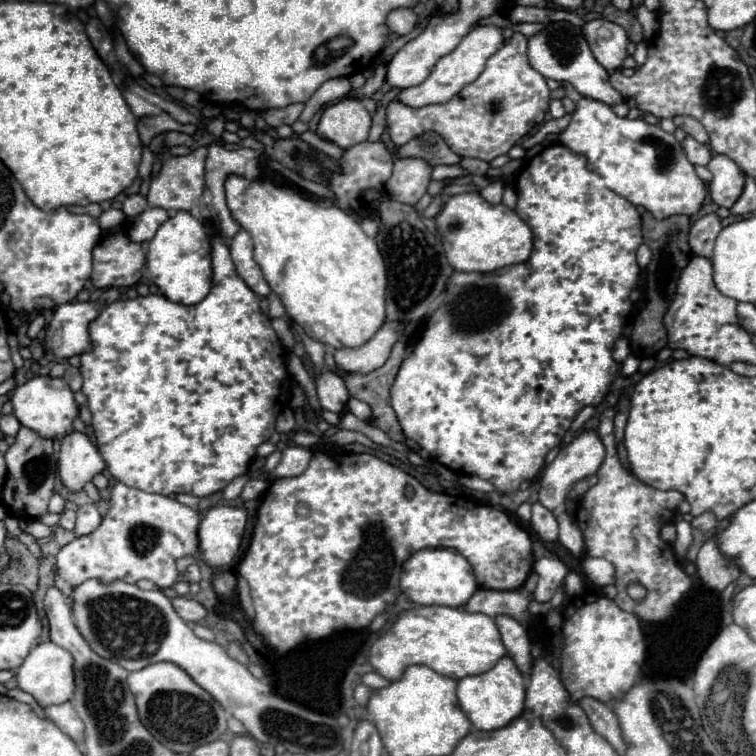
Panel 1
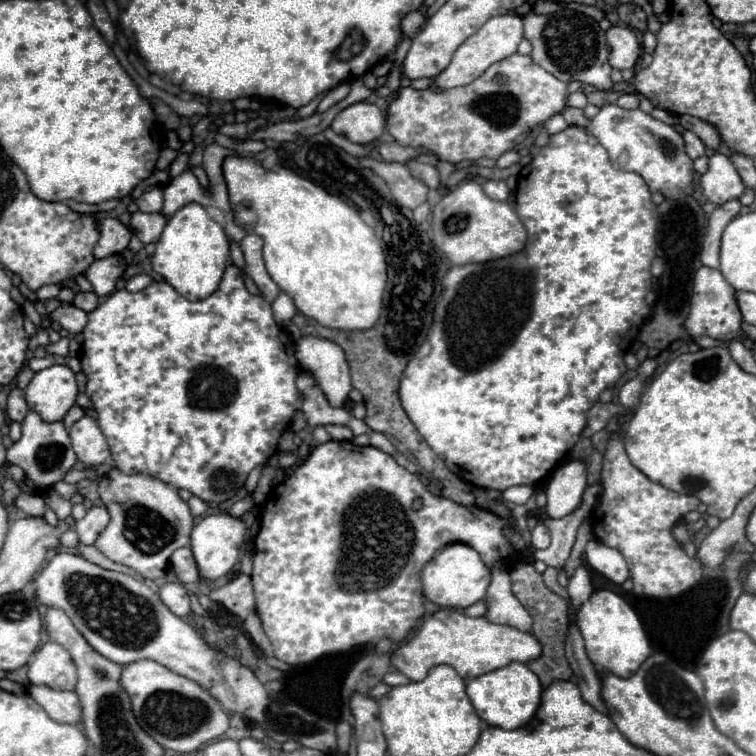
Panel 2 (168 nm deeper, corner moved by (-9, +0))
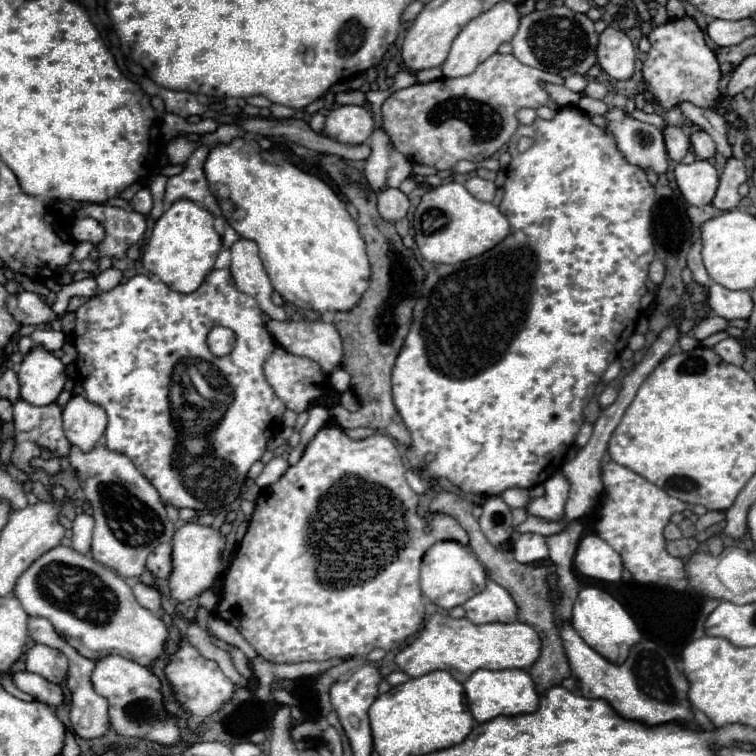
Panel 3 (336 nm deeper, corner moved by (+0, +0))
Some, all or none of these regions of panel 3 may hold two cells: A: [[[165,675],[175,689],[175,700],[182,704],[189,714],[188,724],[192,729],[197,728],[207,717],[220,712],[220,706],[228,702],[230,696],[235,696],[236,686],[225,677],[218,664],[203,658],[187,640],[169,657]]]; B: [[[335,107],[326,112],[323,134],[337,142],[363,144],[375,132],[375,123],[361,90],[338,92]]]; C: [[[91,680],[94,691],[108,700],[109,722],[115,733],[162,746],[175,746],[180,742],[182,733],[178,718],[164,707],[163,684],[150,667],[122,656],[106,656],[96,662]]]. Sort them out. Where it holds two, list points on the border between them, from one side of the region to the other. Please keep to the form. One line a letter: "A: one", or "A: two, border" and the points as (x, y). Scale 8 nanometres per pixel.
A: one
B: two, border (335, 105), (356, 104), (366, 106)
C: one

